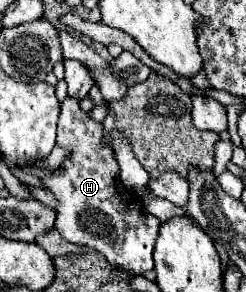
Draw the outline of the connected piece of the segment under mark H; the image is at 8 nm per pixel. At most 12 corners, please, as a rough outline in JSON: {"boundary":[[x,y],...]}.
{"boundary":[[72,96],[44,190],[56,230],[132,274],[152,270],[160,220],[122,184]]}

